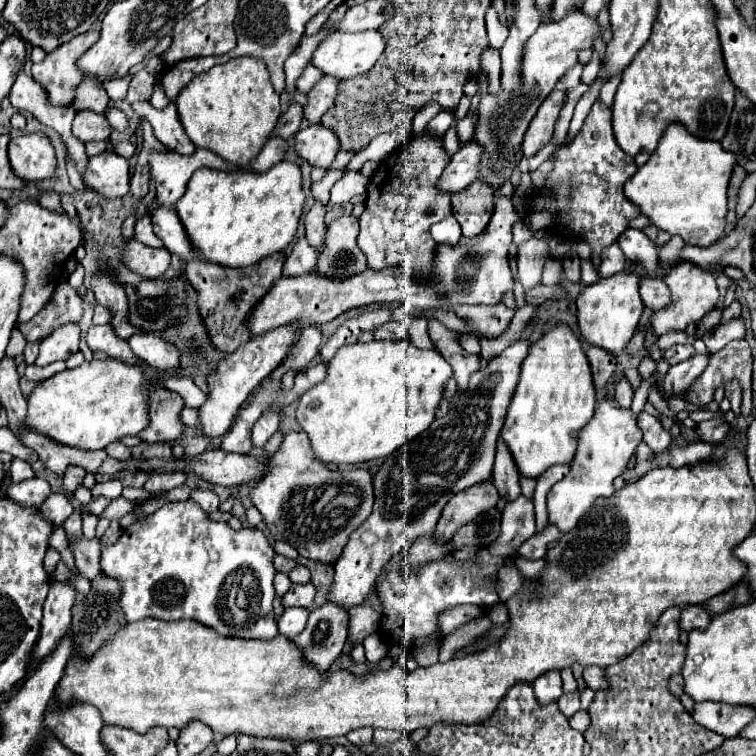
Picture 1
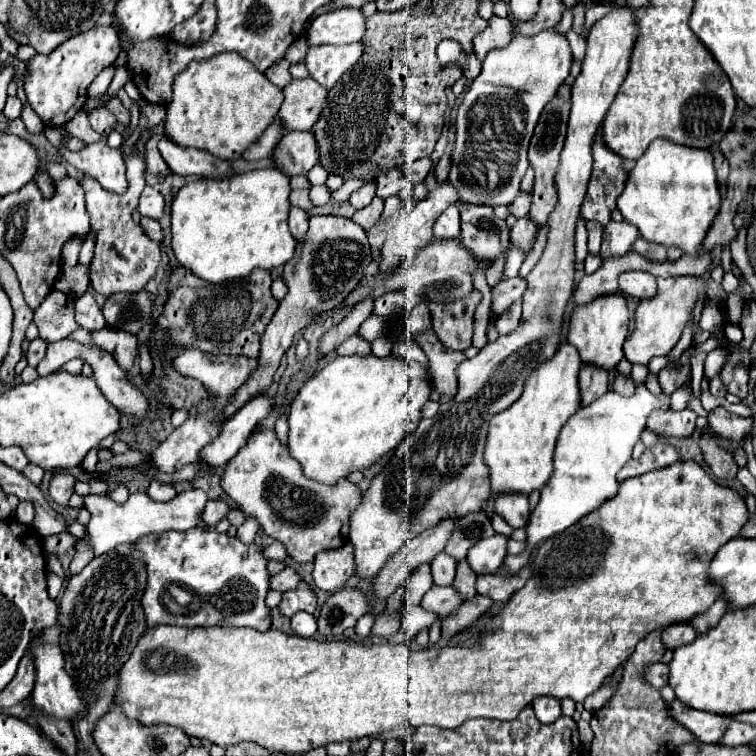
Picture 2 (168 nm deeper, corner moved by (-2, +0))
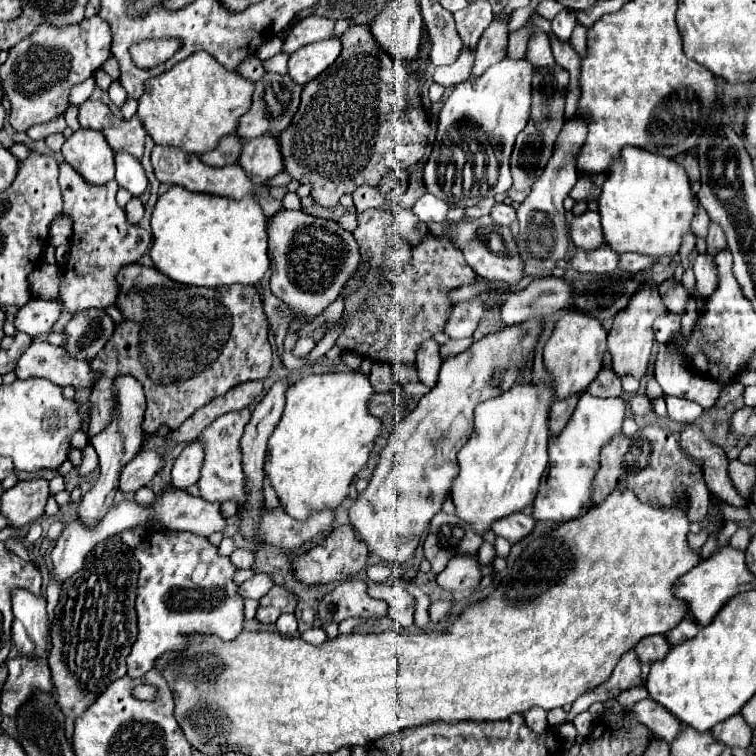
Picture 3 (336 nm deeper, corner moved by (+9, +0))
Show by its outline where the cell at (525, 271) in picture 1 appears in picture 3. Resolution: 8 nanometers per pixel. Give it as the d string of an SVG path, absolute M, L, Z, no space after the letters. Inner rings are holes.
M495 204L493 212L491 212L491 218L493 218L499 226L511 226L511 224L517 220L517 212L515 212L513 206Z

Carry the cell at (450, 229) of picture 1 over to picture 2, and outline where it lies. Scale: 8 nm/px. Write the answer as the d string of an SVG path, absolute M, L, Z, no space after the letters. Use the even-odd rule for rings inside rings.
M458 206L446 208L438 220L434 222L434 236L438 240L448 240L448 238L458 238L460 236L460 214Z

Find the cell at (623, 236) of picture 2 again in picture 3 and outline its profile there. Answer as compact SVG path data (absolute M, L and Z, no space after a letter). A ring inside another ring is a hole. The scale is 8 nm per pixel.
M589 210L583 216L573 218L571 220L571 240L575 242L577 248L583 248L585 252L605 246L605 236L603 236L599 212Z

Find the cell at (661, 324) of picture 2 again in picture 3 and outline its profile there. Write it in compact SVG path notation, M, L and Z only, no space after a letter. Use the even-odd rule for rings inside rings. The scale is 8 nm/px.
M641 284L641 288L631 296L627 308L623 308L615 316L613 328L611 328L609 338L607 338L607 346L609 346L609 352L613 356L613 370L617 372L617 376L631 374L637 380L641 380L645 376L647 364L649 364L649 358L651 358L651 350L655 346L653 322L661 316L667 316L667 314L669 314L669 310L663 304L659 288L649 286L649 284Z

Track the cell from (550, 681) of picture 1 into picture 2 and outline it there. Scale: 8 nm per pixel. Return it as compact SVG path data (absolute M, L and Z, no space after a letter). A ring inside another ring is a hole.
M540 696L538 700L534 700L532 704L534 712L536 712L536 718L542 722L542 724L552 724L560 718L560 700L554 700L550 696Z

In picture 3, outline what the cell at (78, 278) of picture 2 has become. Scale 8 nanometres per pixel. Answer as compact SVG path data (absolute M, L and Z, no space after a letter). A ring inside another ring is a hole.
M41 264L39 268L33 270L29 276L31 292L35 298L43 300L57 300L59 290L61 290L61 270L55 264Z

